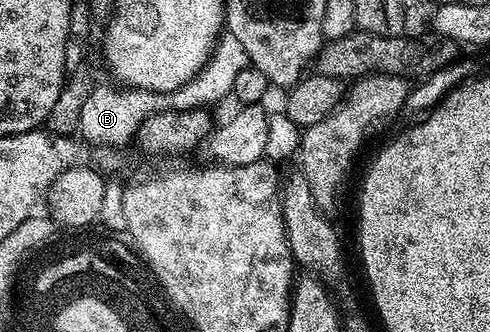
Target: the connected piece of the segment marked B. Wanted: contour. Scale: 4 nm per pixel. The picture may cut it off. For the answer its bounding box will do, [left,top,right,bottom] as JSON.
[78,32,249,147]

